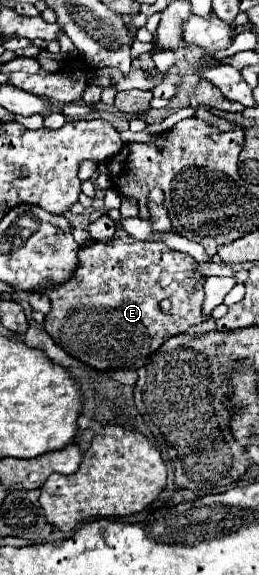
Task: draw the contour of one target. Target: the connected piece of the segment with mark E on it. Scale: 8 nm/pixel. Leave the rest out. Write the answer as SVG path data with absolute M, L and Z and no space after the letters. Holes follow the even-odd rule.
M153 188L153 190L151 190L151 194L149 194L148 197L148 208L150 220L153 222L153 236L151 236L151 240L145 240L145 242L143 242L143 240L135 240L135 238L131 238L121 226L117 226L115 236L113 236L109 242L89 242L87 246L83 246L83 248L79 250L79 256L77 256L75 274L73 274L67 282L55 286L55 288L49 292L51 310L49 310L49 314L45 314L45 326L43 326L45 332L47 332L47 334L55 340L55 344L61 346L67 354L71 354L73 358L77 358L77 360L81 360L81 362L85 362L85 364L89 364L89 366L93 366L93 368L97 368L97 370L109 370L109 372L113 372L113 370L127 370L127 368L129 368L129 370L137 370L137 368L141 368L141 366L147 364L149 356L151 356L165 340L169 340L171 336L181 334L181 332L185 332L187 328L191 328L191 326L195 326L195 324L201 324L203 320L209 318L209 316L203 316L203 312L201 312L201 310L203 310L203 284L205 284L205 276L195 270L197 262L195 262L189 254L171 250L171 248L161 240L161 230L175 230L171 224L171 220L169 220L169 216L167 216L167 210L165 210L163 190L159 190L159 188ZM163 302L169 302L169 306L167 306L165 310L163 310Z

